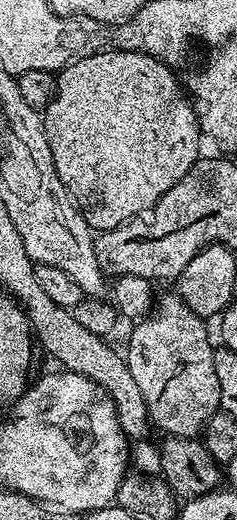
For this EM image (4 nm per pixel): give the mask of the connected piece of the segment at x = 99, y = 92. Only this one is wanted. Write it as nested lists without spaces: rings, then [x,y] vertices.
[[[104,49],[95,55],[78,59],[76,63],[71,63],[63,71],[58,72],[55,95],[43,115],[43,127],[47,131],[47,140],[49,141],[49,149],[53,153],[53,165],[57,169],[57,177],[61,177],[65,189],[70,193],[71,199],[85,217],[87,224],[91,226],[92,232],[98,233],[113,229],[117,225],[129,221],[129,217],[137,217],[137,213],[152,207],[161,196],[169,193],[169,189],[173,189],[173,185],[177,185],[177,181],[181,181],[181,177],[185,177],[185,173],[189,173],[191,166],[201,158],[199,118],[195,116],[195,109],[188,92],[186,95],[179,88],[179,79],[175,74],[176,72],[166,63],[160,59],[149,57],[145,53],[110,49]]]

